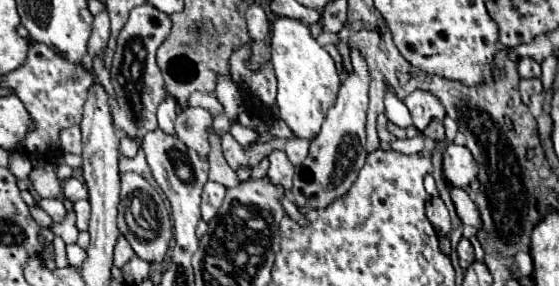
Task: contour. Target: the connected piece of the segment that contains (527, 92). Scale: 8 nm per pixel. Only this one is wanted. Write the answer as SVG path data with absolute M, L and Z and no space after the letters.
M521 79L521 83L519 83L519 93L521 93L523 103L529 105L529 97L531 97L533 93L543 93L541 81L539 81L539 79Z

